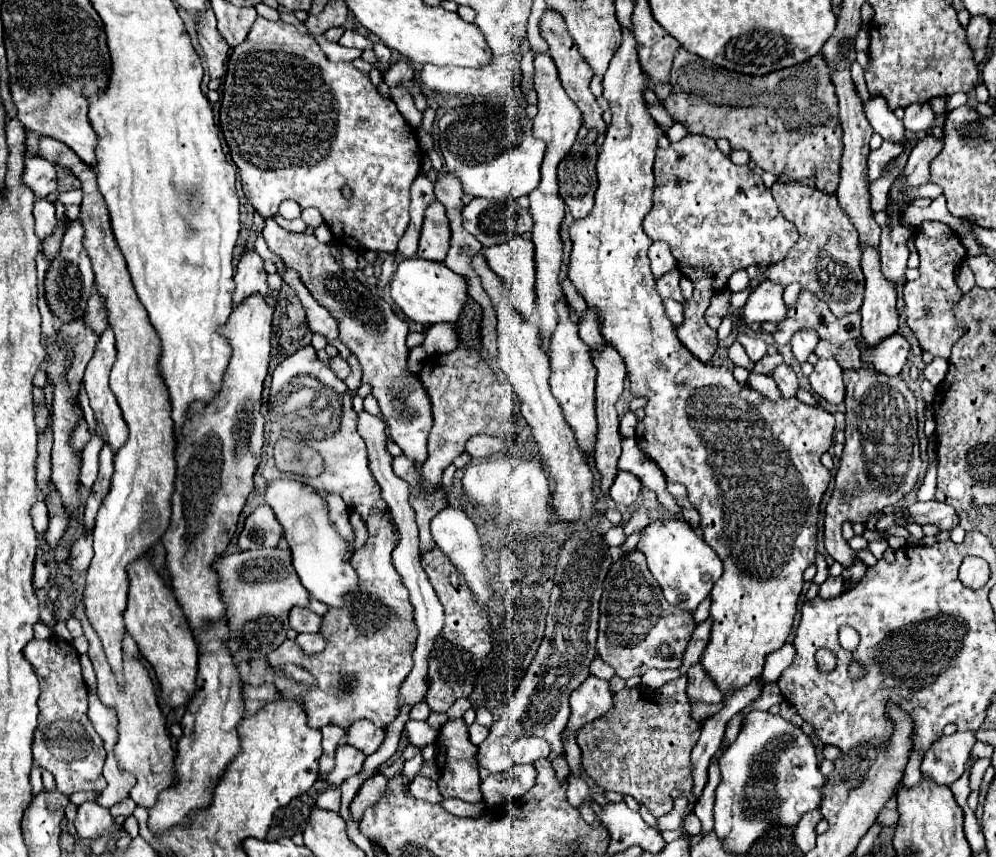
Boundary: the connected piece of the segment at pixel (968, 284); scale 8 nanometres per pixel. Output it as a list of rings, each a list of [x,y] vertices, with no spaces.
[[[963,261],[957,269],[957,285],[961,291],[969,291],[973,285],[975,285],[975,279],[973,279],[973,273],[971,269],[967,266],[967,262]]]

